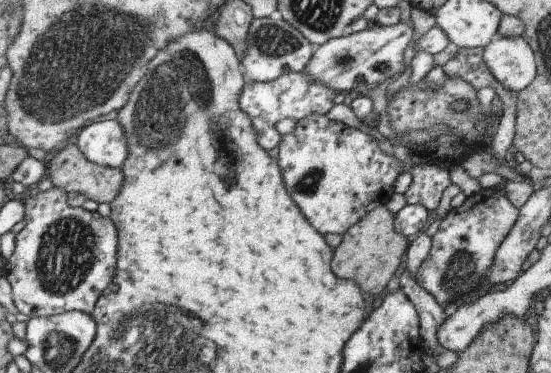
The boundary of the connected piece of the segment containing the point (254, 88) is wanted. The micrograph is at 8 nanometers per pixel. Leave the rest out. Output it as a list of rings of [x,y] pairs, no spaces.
[[[287,72],[273,81],[246,83],[240,94],[240,106],[250,116],[258,134],[260,146],[263,146],[264,150],[272,150],[282,142],[283,136],[276,130],[276,124],[280,120],[298,118],[301,121],[311,114],[328,114],[334,108],[338,90],[332,90],[330,86],[316,80],[308,80],[308,78],[312,78],[308,72]]]

